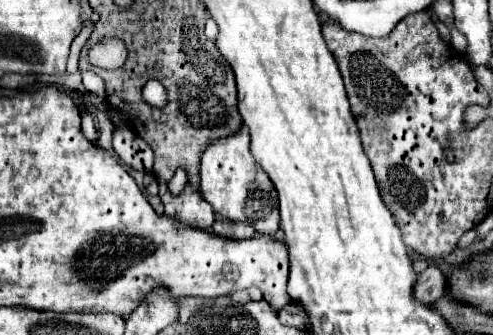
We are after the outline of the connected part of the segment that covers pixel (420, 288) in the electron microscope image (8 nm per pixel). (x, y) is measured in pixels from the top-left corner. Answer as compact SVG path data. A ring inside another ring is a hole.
M429 265L423 273L419 273L415 295L423 303L435 303L439 297L443 297L445 289L447 289L447 273L441 273L437 265Z

